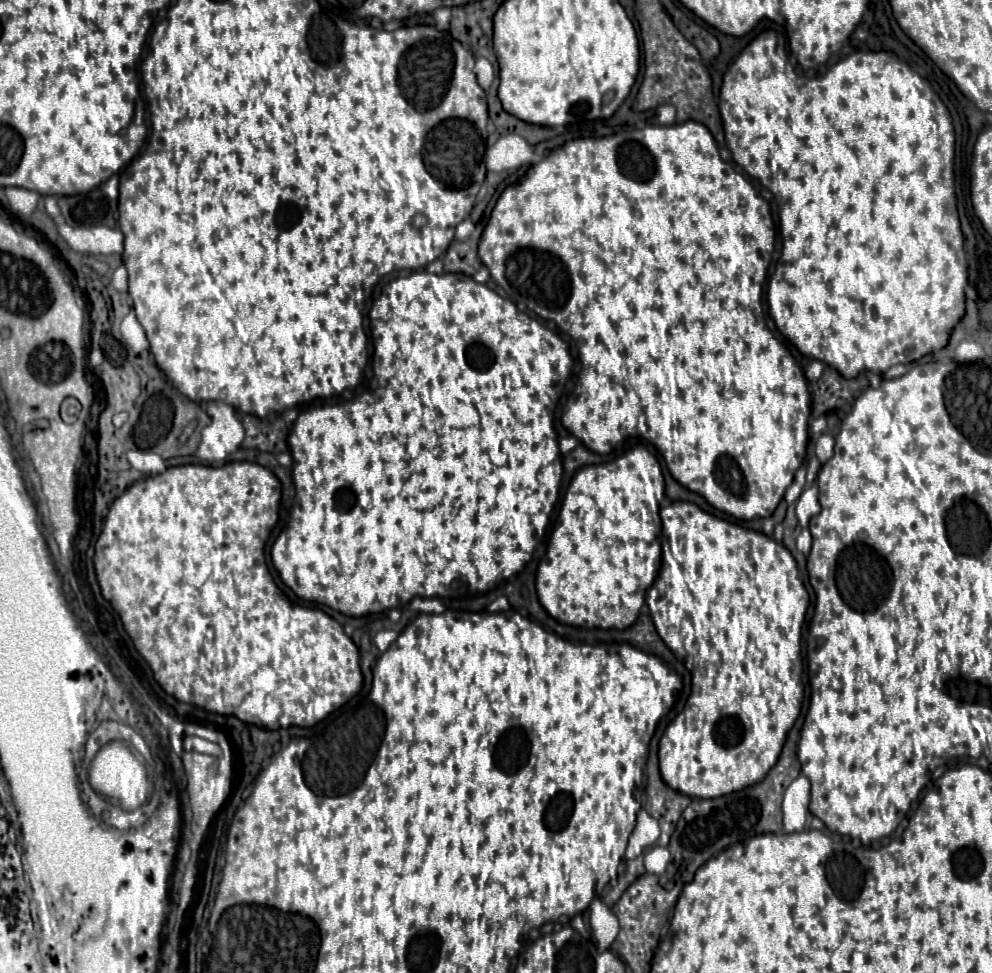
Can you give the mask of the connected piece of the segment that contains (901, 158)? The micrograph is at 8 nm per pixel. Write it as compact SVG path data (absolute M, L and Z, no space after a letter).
M764 30L760 32L740 54L738 58L730 64L730 68L726 70L724 74L724 80L722 80L722 88L720 88L720 98L718 98L718 108L720 108L720 116L722 116L722 126L724 126L724 136L726 136L726 144L728 148L732 146L732 158L752 176L752 178L758 178L760 184L764 188L768 188L774 196L776 196L776 204L778 204L778 216L780 216L780 236L782 236L782 254L778 258L778 264L776 264L776 272L770 276L770 282L768 282L768 312L772 316L772 320L778 326L778 330L808 358L816 358L832 368L836 368L842 376L846 378L854 378L858 376L860 372L864 370L872 370L876 374L884 374L890 366L894 364L910 364L934 350L940 350L948 344L948 336L950 336L950 330L958 324L958 320L964 316L964 288L966 288L966 282L968 282L968 274L966 274L966 258L964 258L964 236L962 236L962 230L960 230L960 220L958 220L958 212L956 212L956 196L954 196L954 128L952 128L952 120L950 120L950 114L946 110L946 106L942 104L942 100L938 98L938 94L932 90L932 86L920 78L908 64L904 64L896 54L892 52L874 52L874 50L868 50L868 52L854 52L850 56L846 56L844 60L840 60L838 64L834 64L832 68L828 68L826 74L822 76L816 76L816 78L804 78L804 76L798 76L792 68L792 64L788 62L788 54L786 54L786 42L784 38L774 32L774 30Z

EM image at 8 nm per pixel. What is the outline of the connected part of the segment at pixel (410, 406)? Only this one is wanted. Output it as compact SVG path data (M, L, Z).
M420 270L420 272L410 272L408 276L390 280L382 288L380 296L374 300L368 318L370 318L370 332L372 332L374 354L372 354L372 378L368 380L368 384L364 386L364 390L368 394L372 394L376 400L360 400L360 394L358 394L352 400L344 400L344 402L336 402L336 404L326 404L326 406L316 406L316 408L300 412L300 416L292 424L292 430L288 434L288 448L290 448L290 454L292 454L292 460L294 460L292 480L294 480L296 496L294 496L294 502L292 502L292 508L290 508L290 520L288 520L286 528L278 534L278 538L274 540L274 544L270 548L272 564L280 572L280 578L284 580L284 584L288 588L292 588L300 598L312 600L312 602L318 602L318 604L324 604L324 606L330 606L330 608L334 608L334 610L338 610L338 612L342 612L346 616L364 616L364 614L374 614L374 612L384 612L384 610L400 608L400 606L408 604L416 596L422 596L422 598L440 596L442 598L442 596L462 596L466 592L472 592L472 594L488 592L494 586L498 586L502 580L506 580L512 574L520 572L526 566L526 562L530 562L536 546L546 538L546 528L548 528L554 504L558 500L558 490L560 490L560 480L562 480L562 454L560 454L560 448L558 448L558 438L556 438L556 432L554 432L552 414L554 414L556 402L558 402L560 394L564 392L566 380L570 378L570 370L572 370L572 356L568 352L568 344L564 340L560 340L560 336L556 336L552 330L544 328L534 318L530 318L528 314L520 312L514 302L510 302L508 298L502 298L500 294L496 294L486 284L474 282L466 274L452 274L452 272L430 274L426 270Z

